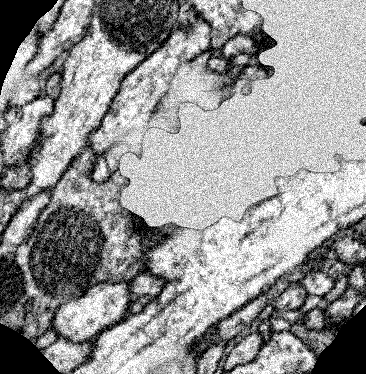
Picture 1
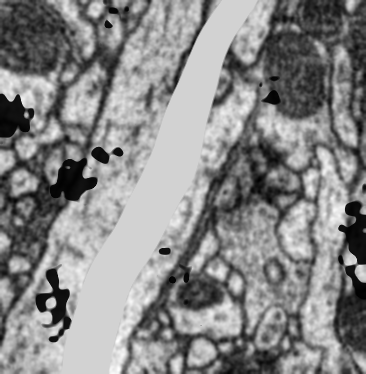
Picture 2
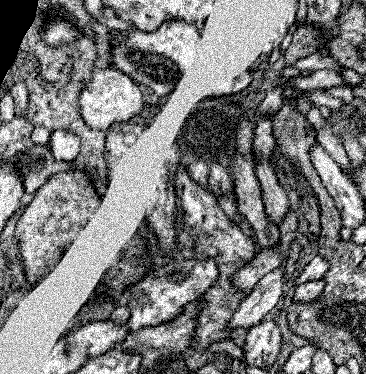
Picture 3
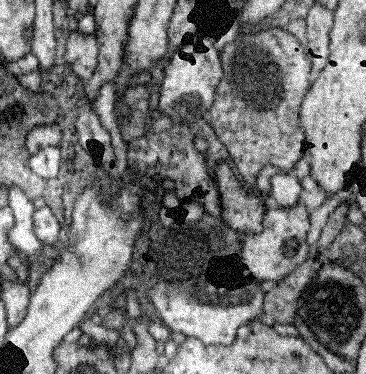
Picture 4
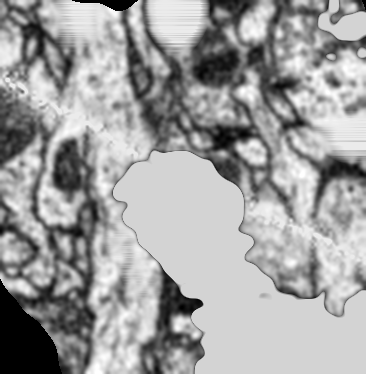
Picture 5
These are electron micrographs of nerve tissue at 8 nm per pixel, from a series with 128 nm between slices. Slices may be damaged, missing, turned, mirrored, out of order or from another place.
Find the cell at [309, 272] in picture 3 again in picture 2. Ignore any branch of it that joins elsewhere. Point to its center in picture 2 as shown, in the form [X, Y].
[20, 182]

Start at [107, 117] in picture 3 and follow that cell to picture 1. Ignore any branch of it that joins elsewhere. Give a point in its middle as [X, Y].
[132, 106]

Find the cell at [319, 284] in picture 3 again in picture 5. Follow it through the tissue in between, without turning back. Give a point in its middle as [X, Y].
[64, 242]

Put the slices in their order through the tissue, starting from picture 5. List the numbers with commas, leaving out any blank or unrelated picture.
5, 2, 1, 4, 3

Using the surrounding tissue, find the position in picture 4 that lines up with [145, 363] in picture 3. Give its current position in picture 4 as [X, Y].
[175, 10]

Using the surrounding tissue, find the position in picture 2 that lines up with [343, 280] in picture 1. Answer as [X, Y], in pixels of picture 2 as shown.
[22, 197]

